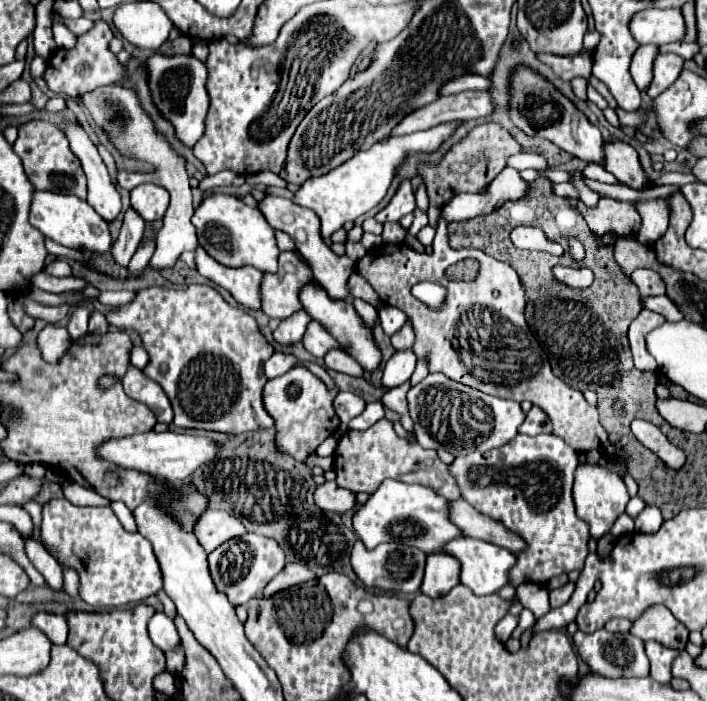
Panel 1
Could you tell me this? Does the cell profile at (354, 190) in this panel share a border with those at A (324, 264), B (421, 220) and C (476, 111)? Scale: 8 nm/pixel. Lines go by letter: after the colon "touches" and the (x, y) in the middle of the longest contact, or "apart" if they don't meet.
A: touches (316, 215)
B: apart
C: touches (425, 129)

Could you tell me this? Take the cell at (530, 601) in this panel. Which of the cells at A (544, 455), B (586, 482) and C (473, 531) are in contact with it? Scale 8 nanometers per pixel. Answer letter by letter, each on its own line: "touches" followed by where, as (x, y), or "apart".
A: touches (531, 582)
B: apart
C: apart

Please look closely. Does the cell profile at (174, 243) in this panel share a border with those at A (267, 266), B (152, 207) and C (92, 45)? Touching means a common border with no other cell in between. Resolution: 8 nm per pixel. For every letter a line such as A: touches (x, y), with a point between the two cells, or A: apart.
A: touches (194, 227)
B: touches (169, 197)
C: touches (95, 89)

